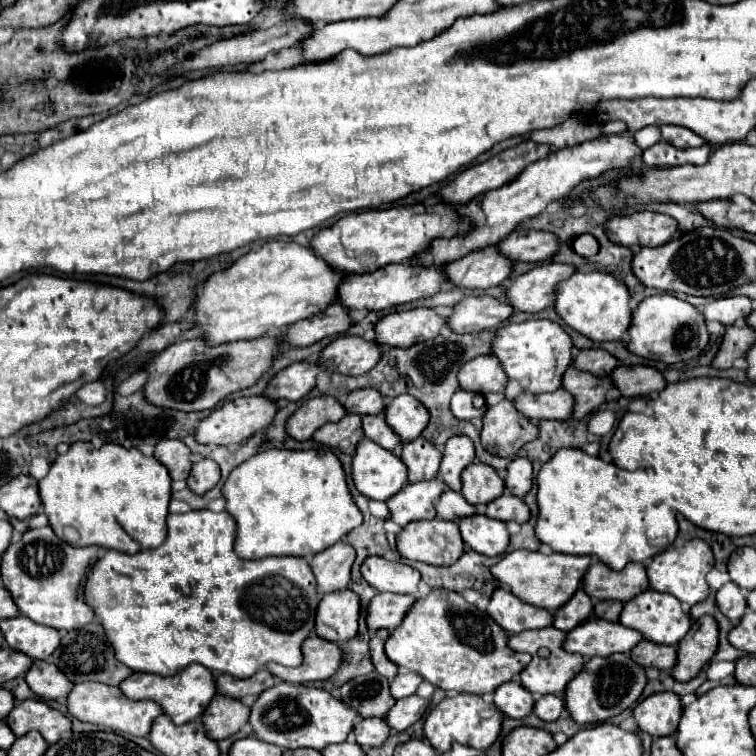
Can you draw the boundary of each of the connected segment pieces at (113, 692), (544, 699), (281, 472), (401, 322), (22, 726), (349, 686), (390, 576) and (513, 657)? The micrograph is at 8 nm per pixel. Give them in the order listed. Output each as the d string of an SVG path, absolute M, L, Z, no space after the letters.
M82 682L74 684L68 694L68 712L80 722L90 722L98 726L106 726L116 732L126 732L132 736L146 736L150 732L152 720L160 716L160 706L150 700L128 700L120 692L120 688L112 688L99 682Z
M554 694L540 696L534 702L534 714L544 722L554 722L562 714L562 710L564 710L564 700Z
M328 448L312 450L264 450L234 468L222 486L226 510L236 520L234 552L240 558L266 558L266 556L300 556L310 558L316 552L336 544L342 536L362 524L362 514L354 504L342 462Z
M414 308L406 312L394 312L380 318L374 326L374 342L380 346L408 348L424 340L438 336L440 328L446 324L446 318L438 316L432 308Z
M40 700L18 702L6 716L6 724L12 728L12 732L16 732L16 736L38 730L48 744L54 744L64 732L72 728L70 720L62 712L46 706Z
M376 670L342 684L340 700L350 708L354 708L362 718L372 718L372 716L384 718L386 712L396 702L390 696L388 680L380 676Z
M368 556L360 572L364 580L378 592L394 592L394 594L416 594L420 574L402 562L392 562L380 556Z
M434 588L426 598L418 598L410 606L402 624L398 628L394 628L390 632L390 638L386 640L386 656L396 666L408 668L408 670L420 674L424 680L428 680L430 684L434 684L446 692L452 690L452 692L468 692L468 694L480 694L480 696L492 694L500 684L516 680L518 674L530 662L528 654L512 652L508 648L502 628L486 612L468 604L462 598L462 594L444 590L444 588Z

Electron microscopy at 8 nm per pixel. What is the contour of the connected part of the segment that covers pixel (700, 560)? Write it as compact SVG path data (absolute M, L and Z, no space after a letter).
M694 538L694 540L688 540L680 548L670 548L670 550L660 552L646 566L646 574L648 574L648 582L650 582L652 590L668 592L668 594L676 596L686 608L690 608L708 596L708 584L704 578L712 566L714 566L714 556L712 556L710 546L704 540Z

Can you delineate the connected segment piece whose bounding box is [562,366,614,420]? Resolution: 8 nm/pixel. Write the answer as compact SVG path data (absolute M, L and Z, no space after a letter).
M570 366L562 376L562 388L574 396L572 418L582 420L606 402L606 392L614 386L608 378L598 378Z

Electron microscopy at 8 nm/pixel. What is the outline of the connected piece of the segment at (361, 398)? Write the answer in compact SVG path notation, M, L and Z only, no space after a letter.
M362 388L356 392L350 392L346 402L342 404L350 414L382 414L384 410L384 398L380 398L380 392L374 388Z

